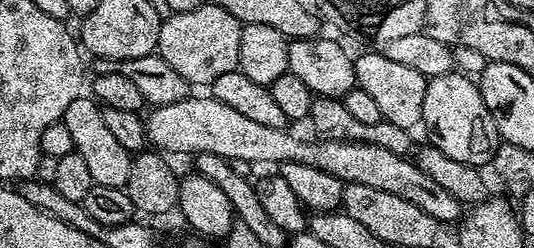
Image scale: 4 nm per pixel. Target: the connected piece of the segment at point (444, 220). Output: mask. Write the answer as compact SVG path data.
M188 97L181 101L173 101L173 105L161 105L154 108L146 116L147 137L152 148L160 152L172 151L175 155L194 157L201 153L217 153L217 157L232 161L245 161L249 165L255 163L300 163L313 165L333 177L342 179L344 184L381 189L385 193L393 193L393 197L405 197L409 205L417 205L429 217L433 217L441 225L458 224L461 219L461 204L453 193L441 189L429 173L422 171L418 163L407 155L389 153L381 145L372 143L346 143L345 141L329 141L328 139L298 139L290 135L287 129L269 129L269 125L261 125L250 117L244 117L229 105L221 105L221 101L210 97L194 99Z

